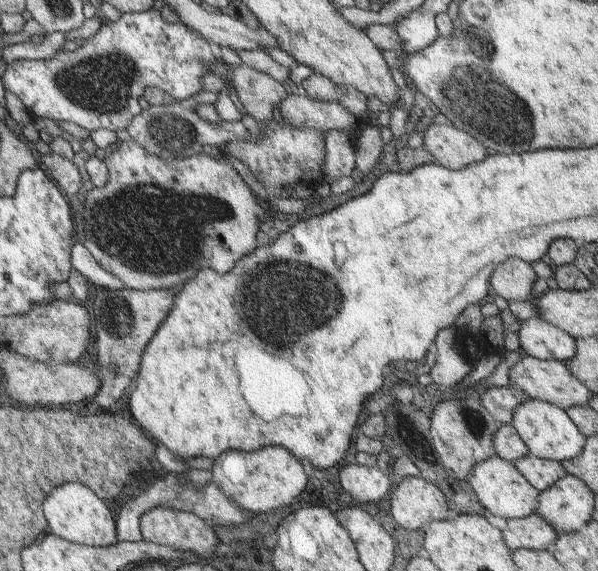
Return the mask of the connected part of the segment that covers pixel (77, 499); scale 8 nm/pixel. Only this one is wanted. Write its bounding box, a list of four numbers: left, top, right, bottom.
[45,483,117,546]

